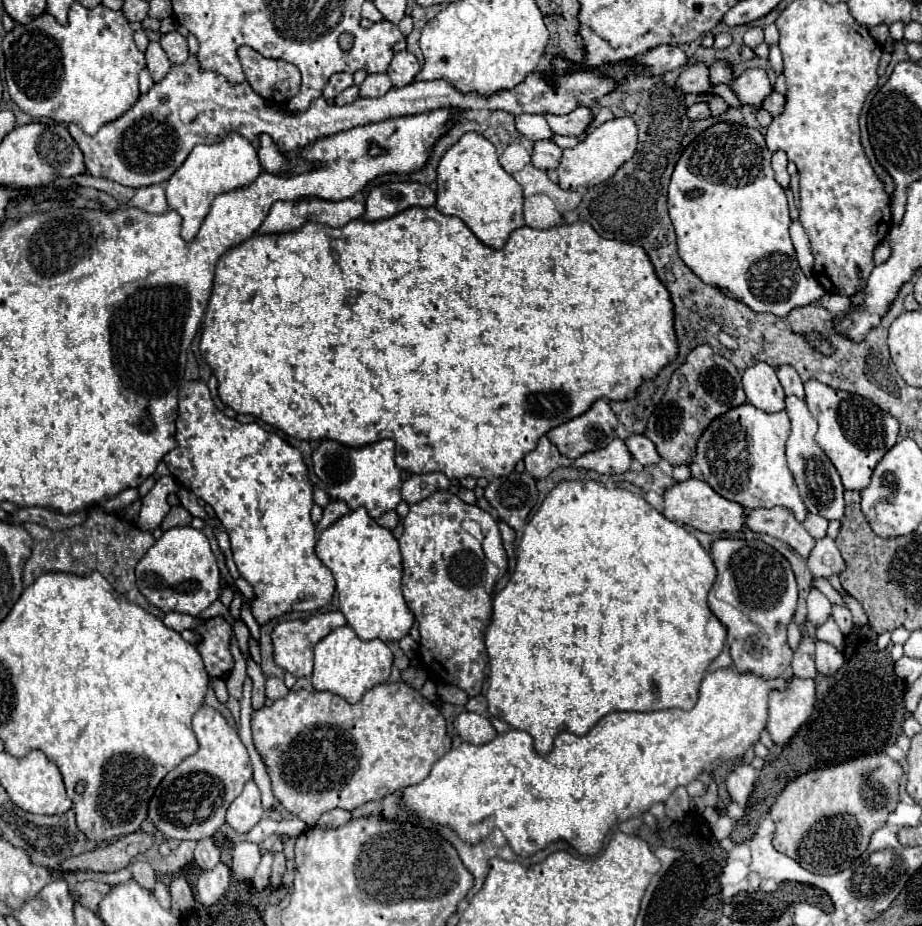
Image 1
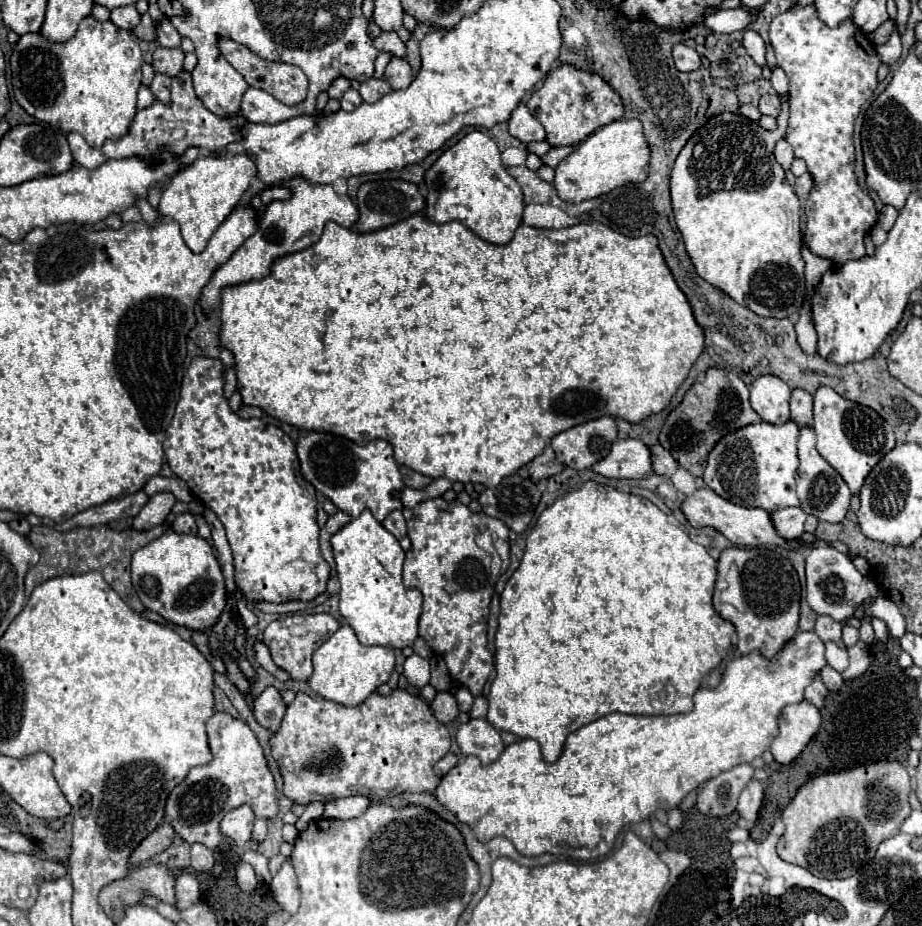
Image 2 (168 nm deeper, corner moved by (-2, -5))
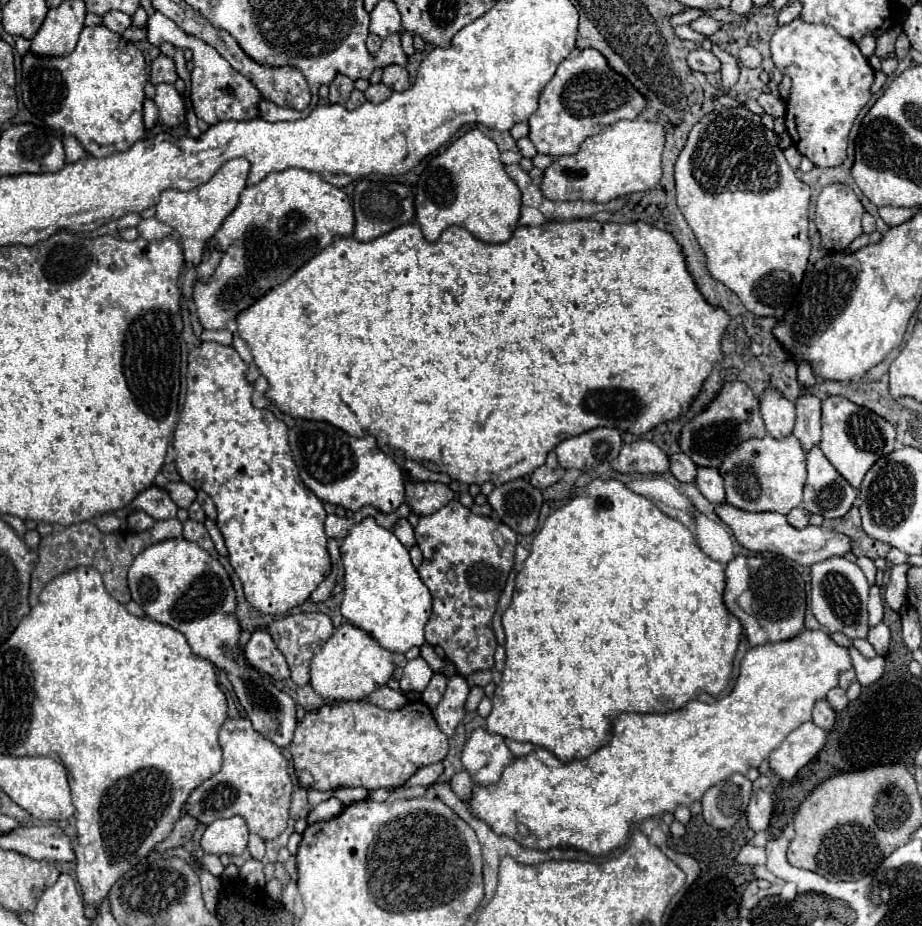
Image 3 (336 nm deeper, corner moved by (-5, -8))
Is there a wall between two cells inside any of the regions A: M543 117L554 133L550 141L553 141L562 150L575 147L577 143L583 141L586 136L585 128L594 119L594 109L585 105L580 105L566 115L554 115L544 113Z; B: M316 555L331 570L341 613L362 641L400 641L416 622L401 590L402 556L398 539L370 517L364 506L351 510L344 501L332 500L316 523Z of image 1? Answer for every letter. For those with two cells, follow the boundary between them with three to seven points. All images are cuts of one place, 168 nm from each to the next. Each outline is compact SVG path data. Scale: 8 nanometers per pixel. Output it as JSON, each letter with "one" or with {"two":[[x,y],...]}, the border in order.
{"A":{"two":[[584,132],[577,136],[554,134]]},"B":{"two":[[352,510],[324,528],[317,535]]}}

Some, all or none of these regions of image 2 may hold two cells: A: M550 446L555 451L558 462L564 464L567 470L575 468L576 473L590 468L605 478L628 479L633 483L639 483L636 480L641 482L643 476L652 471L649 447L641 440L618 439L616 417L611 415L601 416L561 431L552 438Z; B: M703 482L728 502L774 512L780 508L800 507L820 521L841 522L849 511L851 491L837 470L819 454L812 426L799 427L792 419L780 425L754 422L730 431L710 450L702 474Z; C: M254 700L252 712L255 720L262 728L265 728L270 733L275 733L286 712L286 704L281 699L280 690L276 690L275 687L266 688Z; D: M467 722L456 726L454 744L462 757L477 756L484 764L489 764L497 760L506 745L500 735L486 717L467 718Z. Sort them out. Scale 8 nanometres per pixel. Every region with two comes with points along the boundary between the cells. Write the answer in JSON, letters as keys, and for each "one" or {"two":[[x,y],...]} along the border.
{"A":{"two":[[617,438],[610,445],[607,453],[591,468]]},"B":{"two":[[800,427],[796,441],[798,465],[794,477],[795,492],[800,506]]},"C":"one","D":"one"}

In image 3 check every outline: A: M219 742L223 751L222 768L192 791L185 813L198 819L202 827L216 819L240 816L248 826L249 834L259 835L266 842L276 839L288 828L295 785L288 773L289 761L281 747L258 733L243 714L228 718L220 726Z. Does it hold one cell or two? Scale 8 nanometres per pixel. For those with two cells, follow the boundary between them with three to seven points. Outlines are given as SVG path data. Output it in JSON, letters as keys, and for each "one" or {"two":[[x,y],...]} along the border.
{"A":"one"}

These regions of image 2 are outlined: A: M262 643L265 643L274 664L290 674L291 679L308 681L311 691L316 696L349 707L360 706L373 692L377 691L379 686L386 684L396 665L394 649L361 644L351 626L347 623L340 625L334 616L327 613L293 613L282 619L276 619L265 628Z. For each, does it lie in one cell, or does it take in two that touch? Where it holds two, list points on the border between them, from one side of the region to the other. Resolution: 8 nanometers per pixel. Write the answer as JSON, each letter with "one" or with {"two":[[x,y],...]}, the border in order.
{"A":{"two":[[340,625],[312,654],[311,663],[313,669],[308,680]]}}

